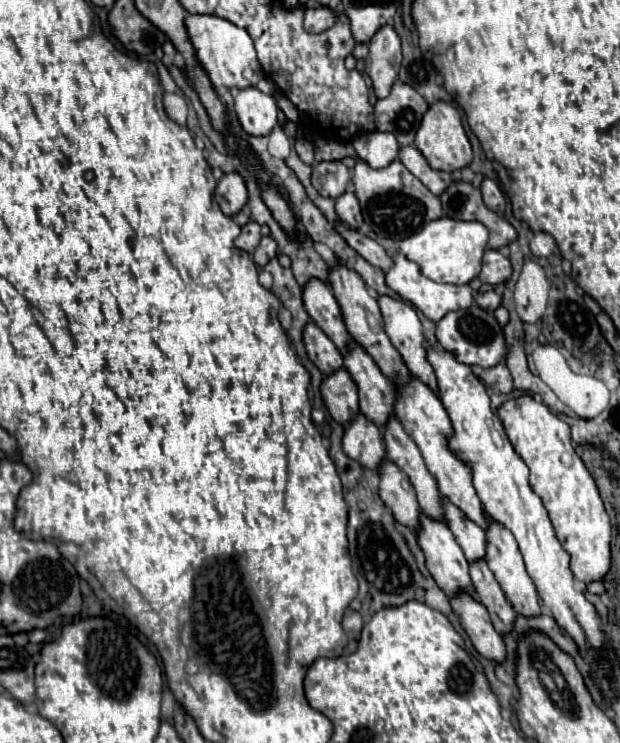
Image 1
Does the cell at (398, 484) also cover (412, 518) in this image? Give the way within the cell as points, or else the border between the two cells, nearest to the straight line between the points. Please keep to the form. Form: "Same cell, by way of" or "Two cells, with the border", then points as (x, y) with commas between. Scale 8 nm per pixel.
Same cell, by way of (399, 489)

